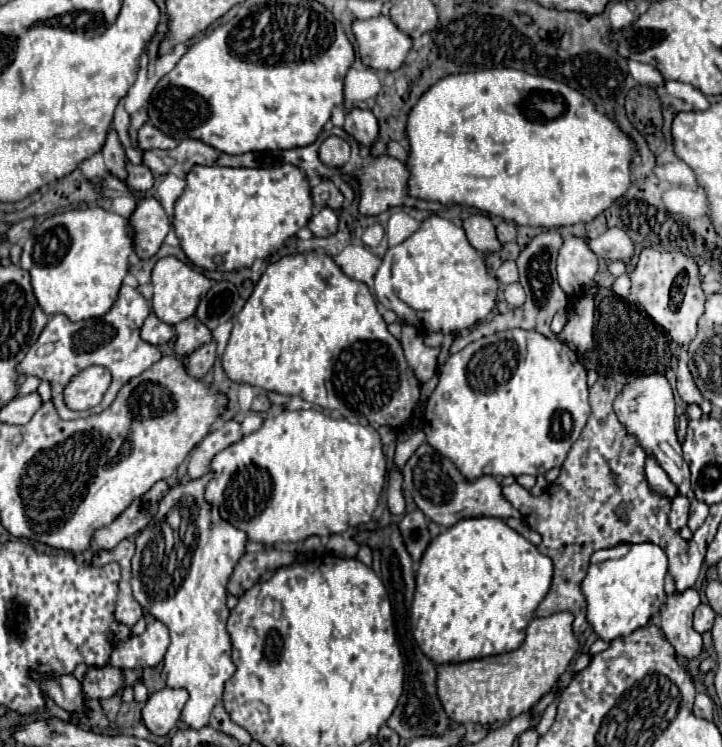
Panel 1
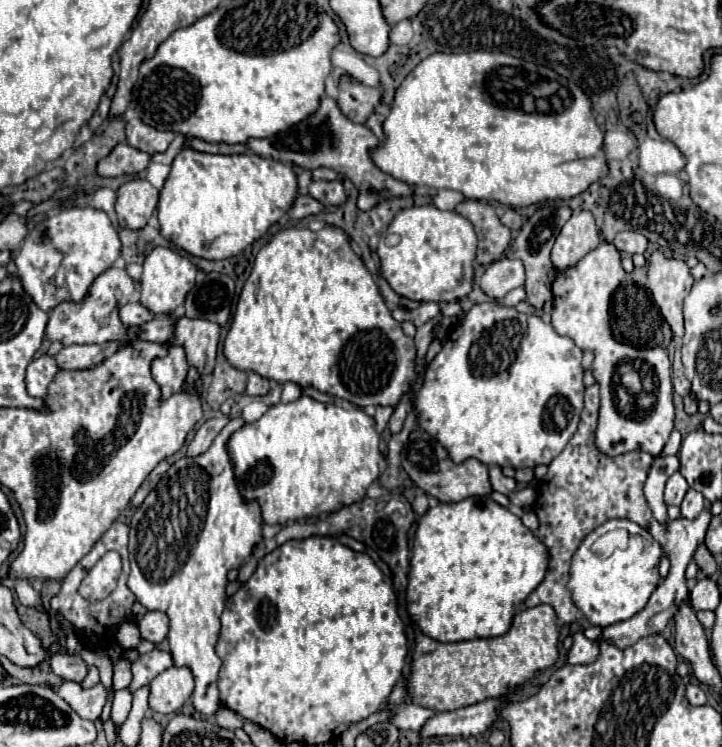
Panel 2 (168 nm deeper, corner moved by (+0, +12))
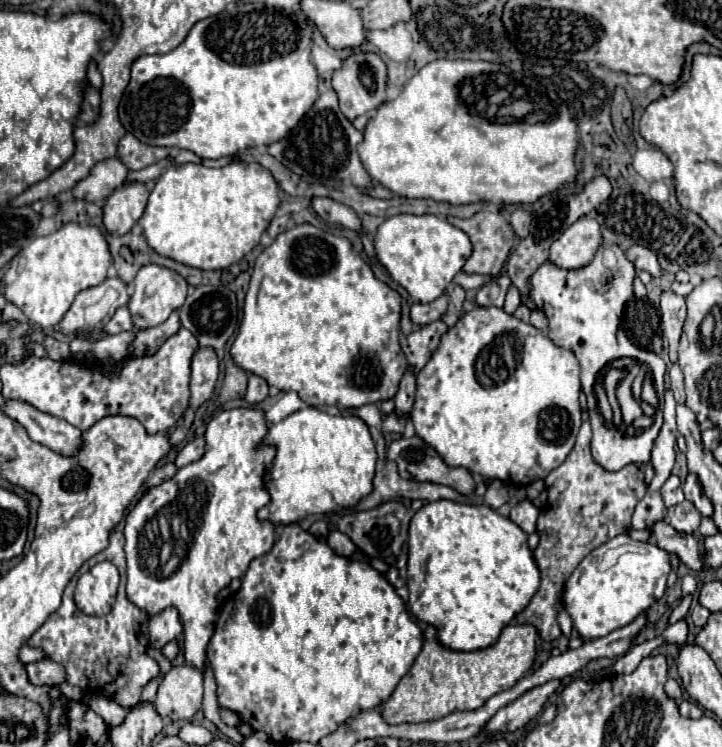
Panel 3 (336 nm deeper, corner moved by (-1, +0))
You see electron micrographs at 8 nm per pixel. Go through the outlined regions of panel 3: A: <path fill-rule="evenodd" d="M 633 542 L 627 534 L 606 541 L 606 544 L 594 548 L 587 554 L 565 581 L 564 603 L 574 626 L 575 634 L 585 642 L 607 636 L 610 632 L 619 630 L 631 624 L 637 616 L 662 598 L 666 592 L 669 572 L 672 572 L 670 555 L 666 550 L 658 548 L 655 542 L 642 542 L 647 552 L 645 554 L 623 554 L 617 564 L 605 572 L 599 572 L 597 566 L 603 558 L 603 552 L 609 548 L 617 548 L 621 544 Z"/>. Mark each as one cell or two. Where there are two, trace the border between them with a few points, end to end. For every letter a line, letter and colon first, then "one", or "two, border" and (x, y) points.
A: one

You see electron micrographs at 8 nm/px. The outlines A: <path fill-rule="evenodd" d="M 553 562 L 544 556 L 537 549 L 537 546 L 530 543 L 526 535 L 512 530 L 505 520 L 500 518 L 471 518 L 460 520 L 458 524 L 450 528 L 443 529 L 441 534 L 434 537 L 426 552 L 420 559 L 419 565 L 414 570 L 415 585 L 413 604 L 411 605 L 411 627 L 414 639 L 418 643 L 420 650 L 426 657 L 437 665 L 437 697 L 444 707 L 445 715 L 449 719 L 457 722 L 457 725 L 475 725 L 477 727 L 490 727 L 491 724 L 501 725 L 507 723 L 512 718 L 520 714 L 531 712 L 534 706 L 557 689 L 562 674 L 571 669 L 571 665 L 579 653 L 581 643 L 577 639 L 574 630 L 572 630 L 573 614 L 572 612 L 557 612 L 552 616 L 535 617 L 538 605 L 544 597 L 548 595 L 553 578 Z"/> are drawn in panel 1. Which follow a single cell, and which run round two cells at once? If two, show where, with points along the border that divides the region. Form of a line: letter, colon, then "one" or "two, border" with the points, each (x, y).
A: two, border (534, 616), (525, 628), (520, 647), (497, 655), (437, 665)

